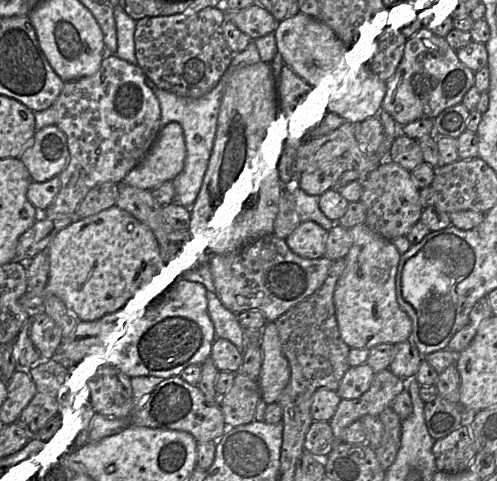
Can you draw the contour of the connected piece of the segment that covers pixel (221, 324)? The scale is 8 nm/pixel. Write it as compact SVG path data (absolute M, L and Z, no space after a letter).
M205 287L207 310L214 326L216 337L232 342L242 354L244 349L244 331L234 313L228 310L215 293Z

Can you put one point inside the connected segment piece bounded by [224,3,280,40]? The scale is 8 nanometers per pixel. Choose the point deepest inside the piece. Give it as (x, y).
(256, 21)

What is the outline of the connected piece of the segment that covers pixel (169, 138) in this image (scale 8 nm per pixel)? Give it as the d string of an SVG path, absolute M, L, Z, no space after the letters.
M170 122L161 128L149 152L121 184L151 191L165 181L172 181L183 170L185 158L182 126Z

